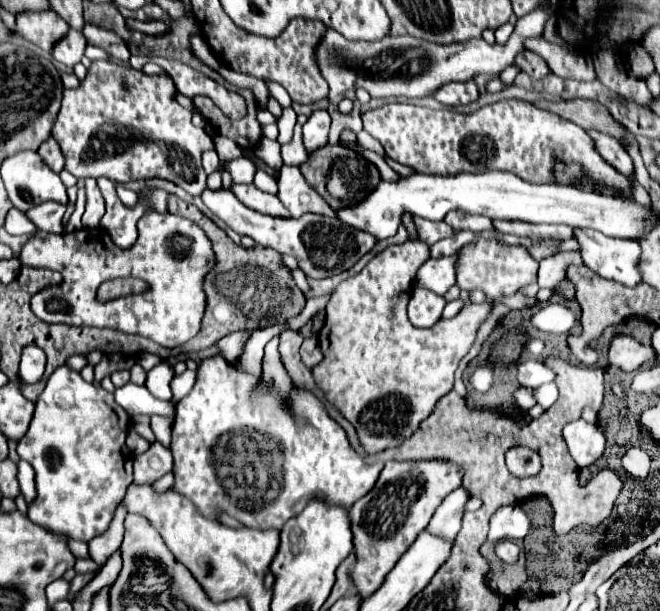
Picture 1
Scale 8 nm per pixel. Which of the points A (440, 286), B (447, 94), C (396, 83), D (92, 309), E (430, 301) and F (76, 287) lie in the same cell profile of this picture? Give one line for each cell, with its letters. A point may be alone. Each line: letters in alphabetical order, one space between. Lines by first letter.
A
B
C
D F
E

